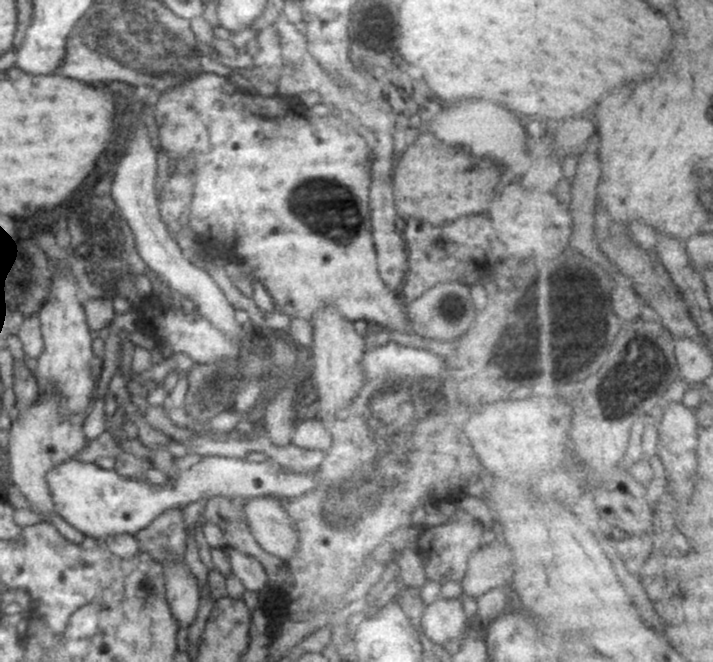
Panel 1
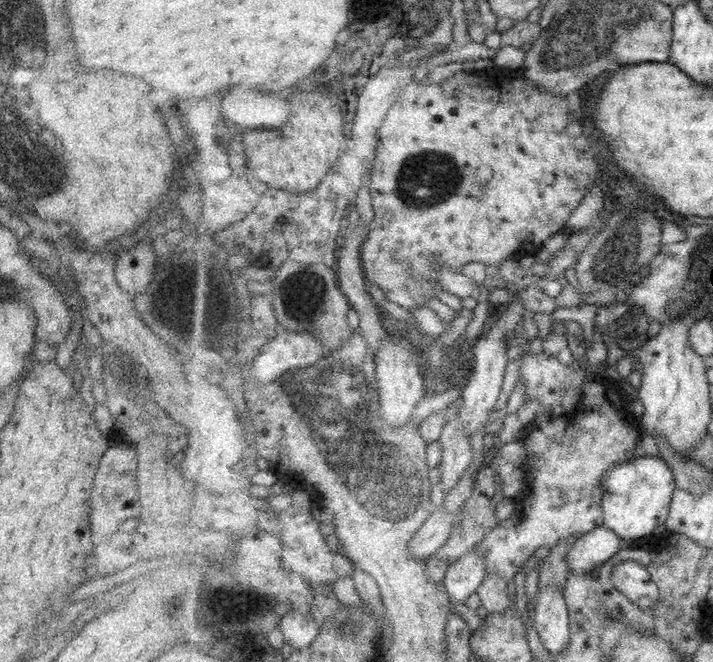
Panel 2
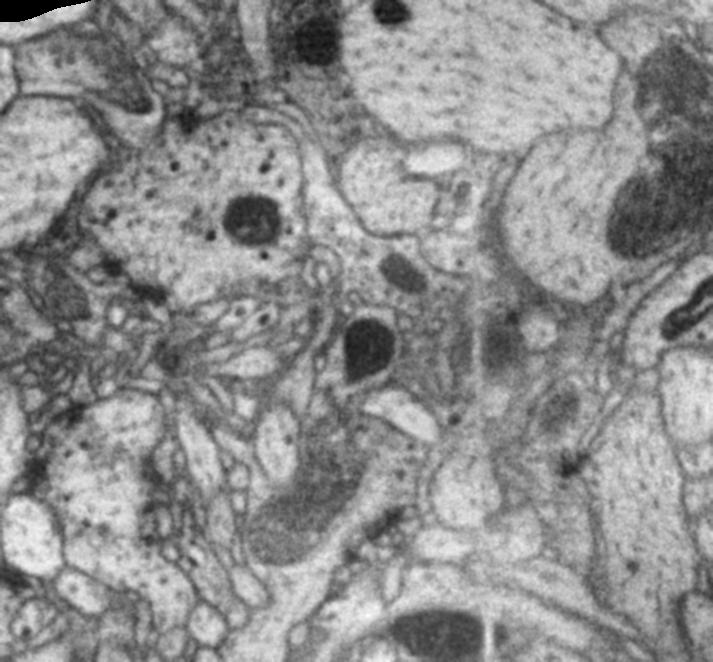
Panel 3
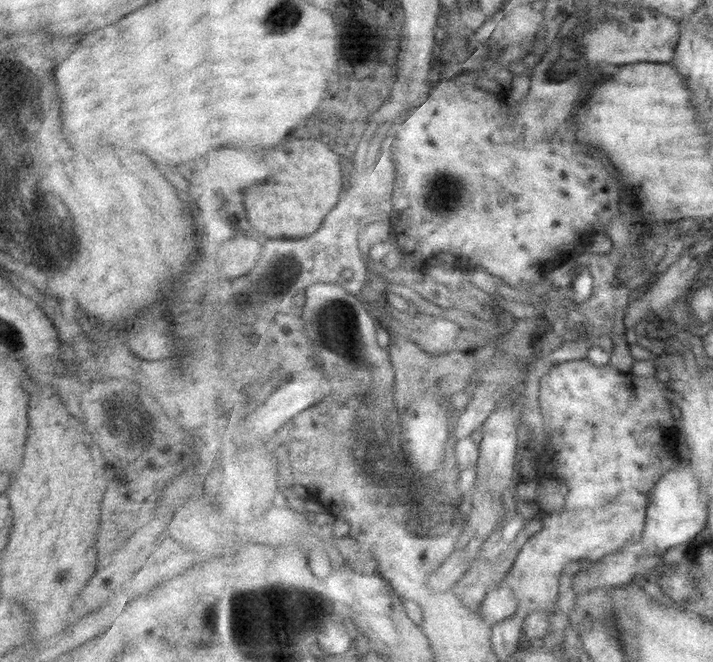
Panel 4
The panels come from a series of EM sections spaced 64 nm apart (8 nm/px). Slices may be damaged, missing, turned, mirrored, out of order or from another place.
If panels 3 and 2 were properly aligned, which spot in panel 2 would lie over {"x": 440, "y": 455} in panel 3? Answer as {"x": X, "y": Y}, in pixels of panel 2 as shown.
{"x": 232, "y": 406}

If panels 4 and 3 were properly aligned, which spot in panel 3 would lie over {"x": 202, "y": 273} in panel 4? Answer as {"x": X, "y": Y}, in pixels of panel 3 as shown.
{"x": 481, "y": 267}

